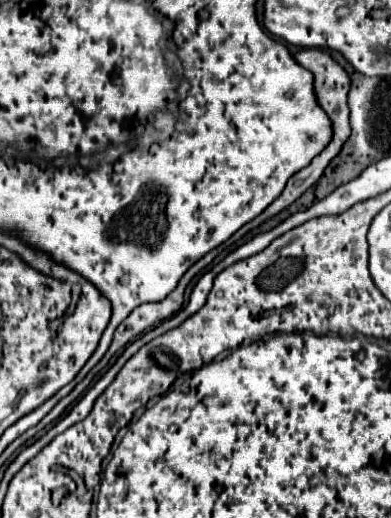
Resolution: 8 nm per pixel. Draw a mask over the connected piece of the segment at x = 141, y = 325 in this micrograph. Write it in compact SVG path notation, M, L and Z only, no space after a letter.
M184 277L180 281L180 285L164 301L144 303L144 305L136 307L114 331L114 339L112 339L112 345L108 349L108 355L114 355L116 351L120 351L124 345L128 345L132 339L142 335L152 325L156 325L156 323L172 317L174 313L178 313L182 309L182 303L184 303L184 291L186 291L188 281L190 279Z

